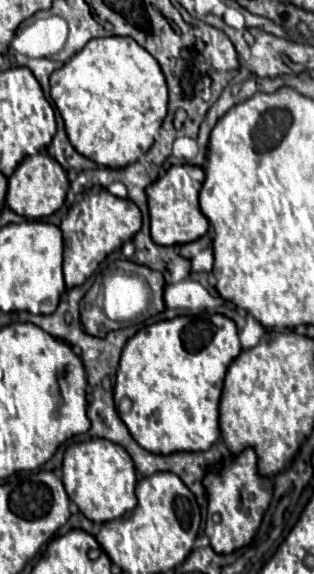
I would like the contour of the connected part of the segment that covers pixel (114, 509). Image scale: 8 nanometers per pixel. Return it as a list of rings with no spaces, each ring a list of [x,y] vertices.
[[[90,439],[70,445],[64,453],[62,483],[70,501],[74,501],[78,509],[86,515],[86,519],[94,523],[118,519],[136,507],[134,463],[122,447],[116,447],[116,443],[108,443],[108,439]]]

